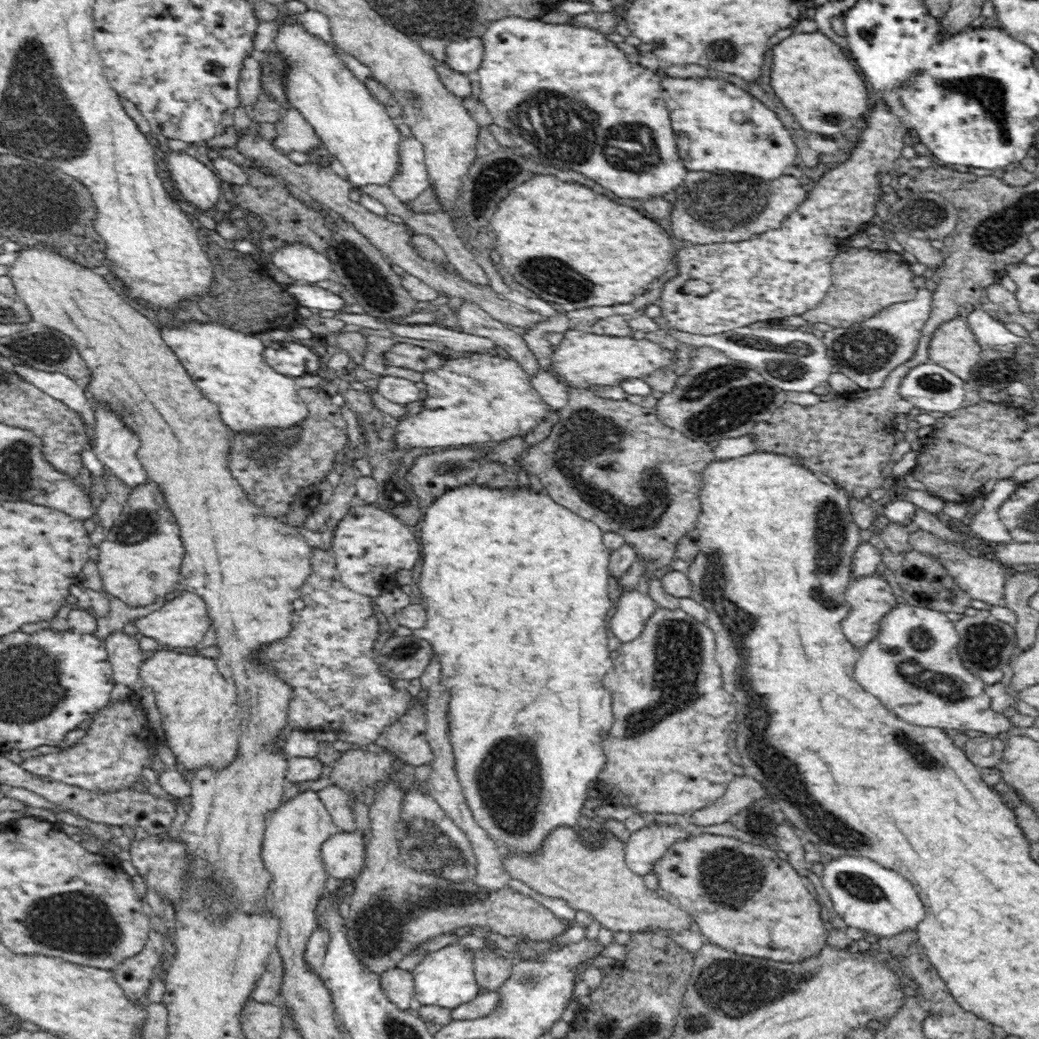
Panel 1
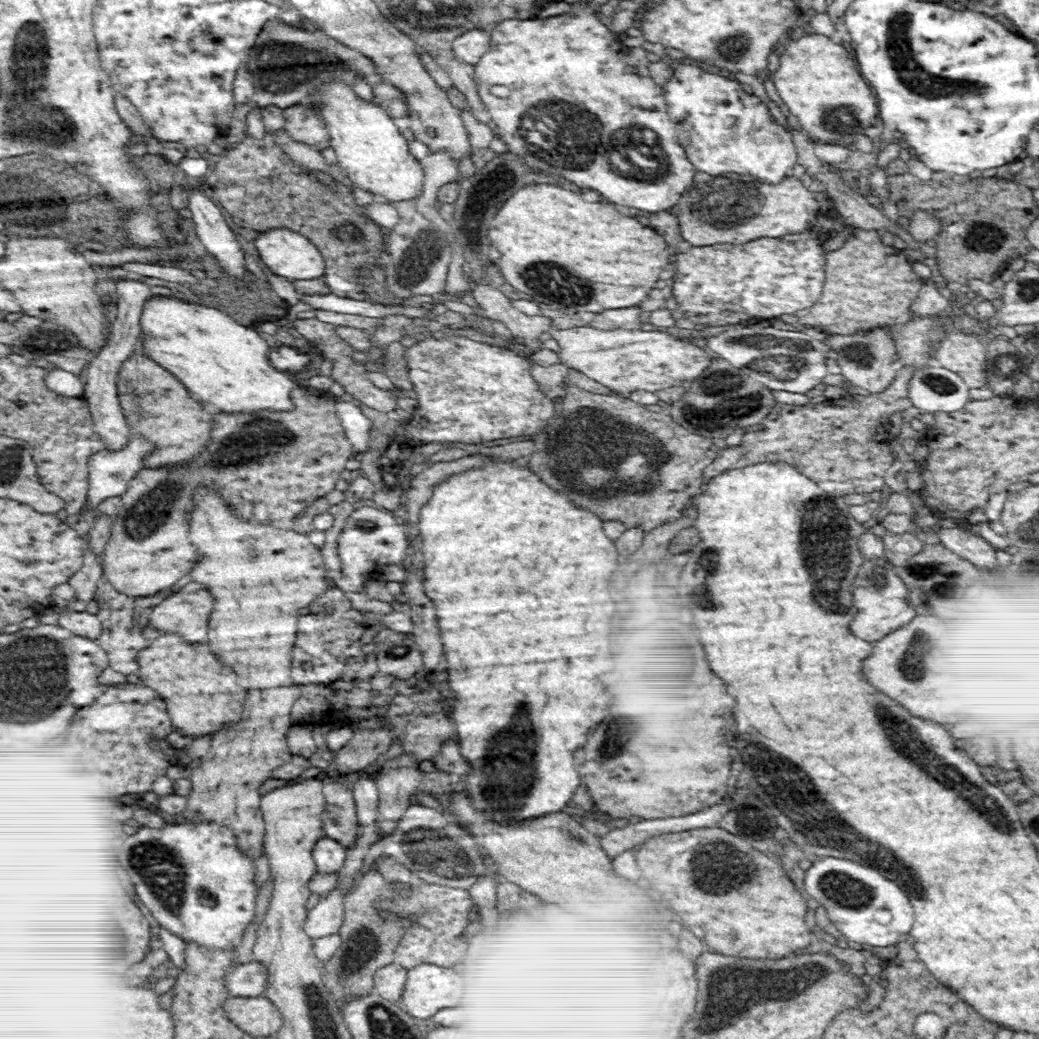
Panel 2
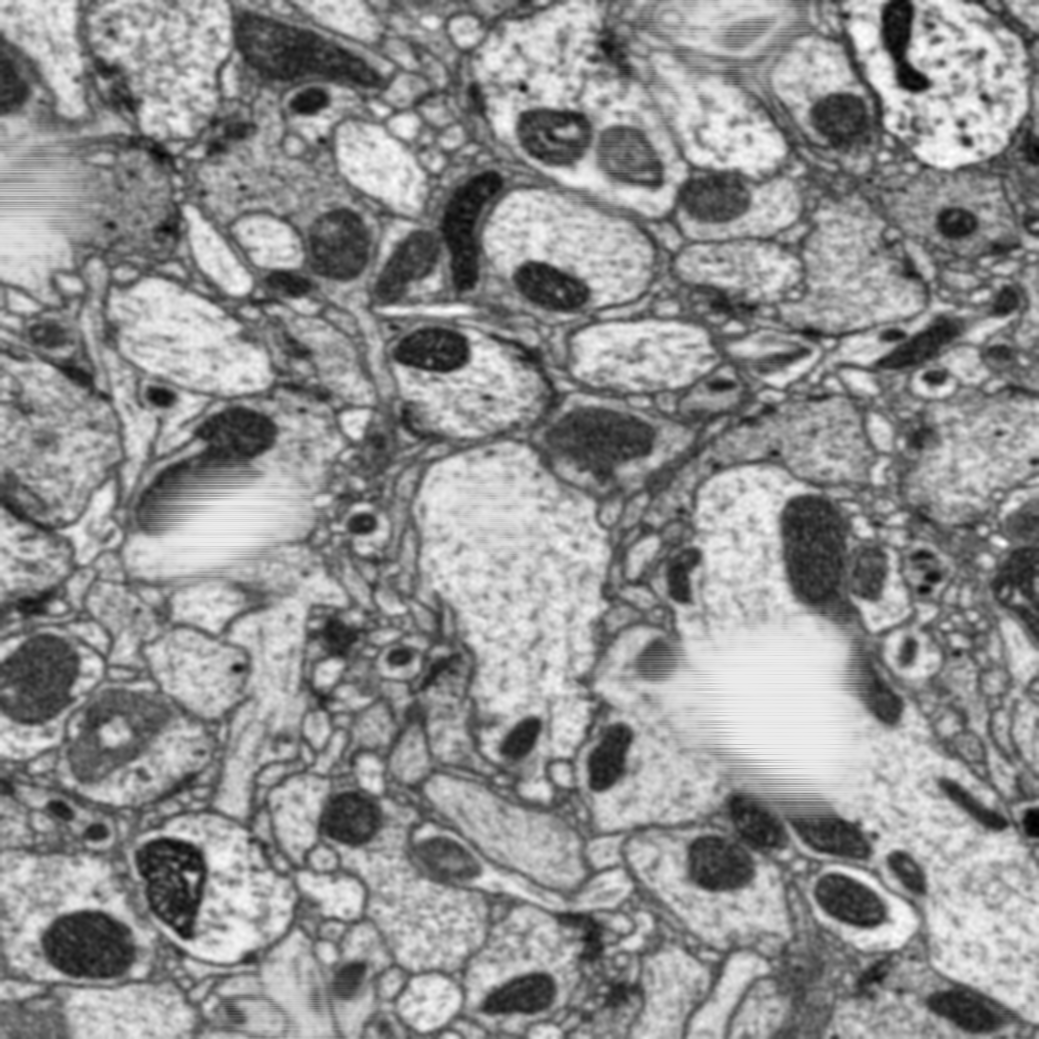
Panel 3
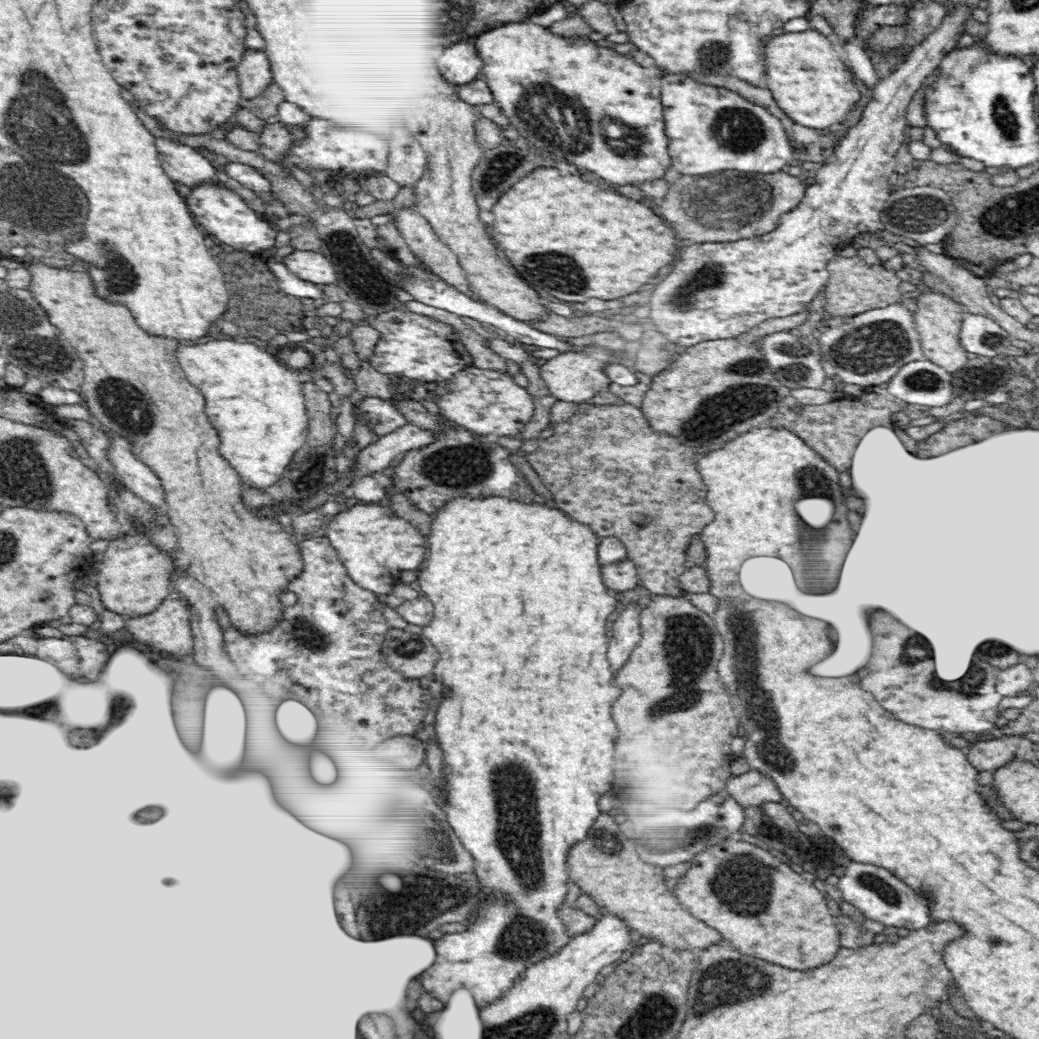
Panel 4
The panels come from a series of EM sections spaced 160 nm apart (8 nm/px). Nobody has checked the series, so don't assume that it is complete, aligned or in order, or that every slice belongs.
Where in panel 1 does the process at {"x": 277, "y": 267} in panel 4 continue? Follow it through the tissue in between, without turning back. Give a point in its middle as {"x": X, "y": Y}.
{"x": 307, "y": 295}

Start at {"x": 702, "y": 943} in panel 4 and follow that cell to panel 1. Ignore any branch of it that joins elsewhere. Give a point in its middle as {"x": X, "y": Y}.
{"x": 597, "y": 880}

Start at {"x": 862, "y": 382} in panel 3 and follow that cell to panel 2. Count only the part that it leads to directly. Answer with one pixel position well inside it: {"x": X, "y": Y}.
{"x": 866, "y": 358}

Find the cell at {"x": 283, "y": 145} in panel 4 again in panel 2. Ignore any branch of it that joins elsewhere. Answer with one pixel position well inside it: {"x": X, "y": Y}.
{"x": 302, "y": 122}

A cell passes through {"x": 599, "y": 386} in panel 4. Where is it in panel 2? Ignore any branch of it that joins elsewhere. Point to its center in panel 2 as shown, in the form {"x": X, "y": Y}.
{"x": 625, "y": 360}

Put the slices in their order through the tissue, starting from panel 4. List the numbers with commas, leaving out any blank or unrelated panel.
4, 1, 2, 3

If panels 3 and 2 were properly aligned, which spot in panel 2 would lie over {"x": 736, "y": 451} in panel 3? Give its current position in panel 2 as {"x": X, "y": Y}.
{"x": 745, "y": 456}

